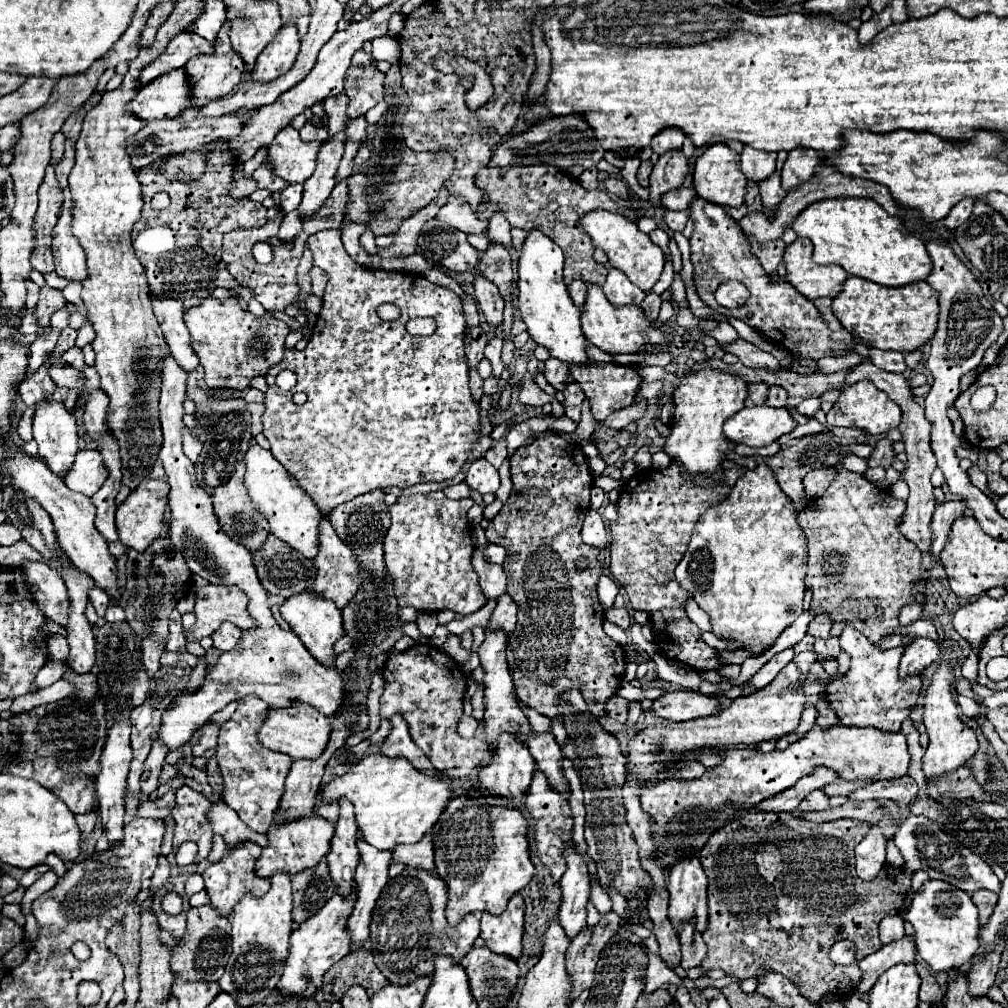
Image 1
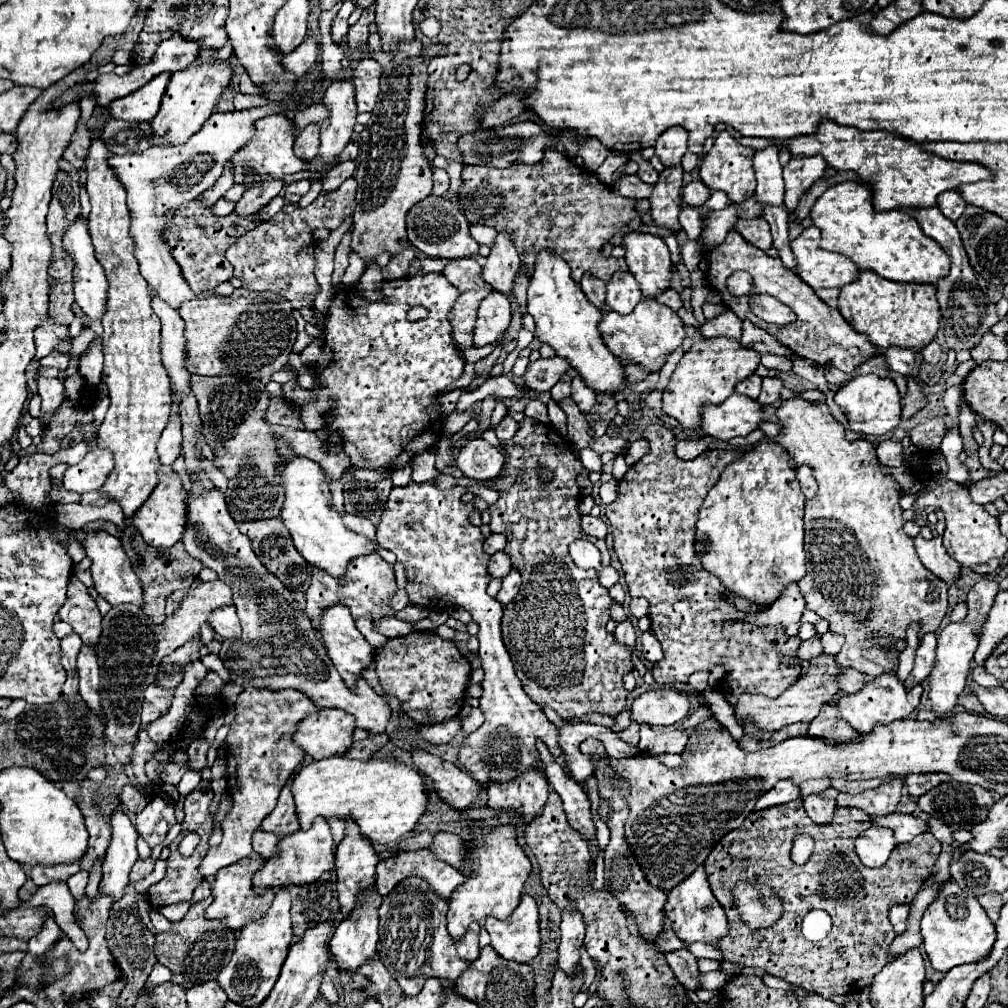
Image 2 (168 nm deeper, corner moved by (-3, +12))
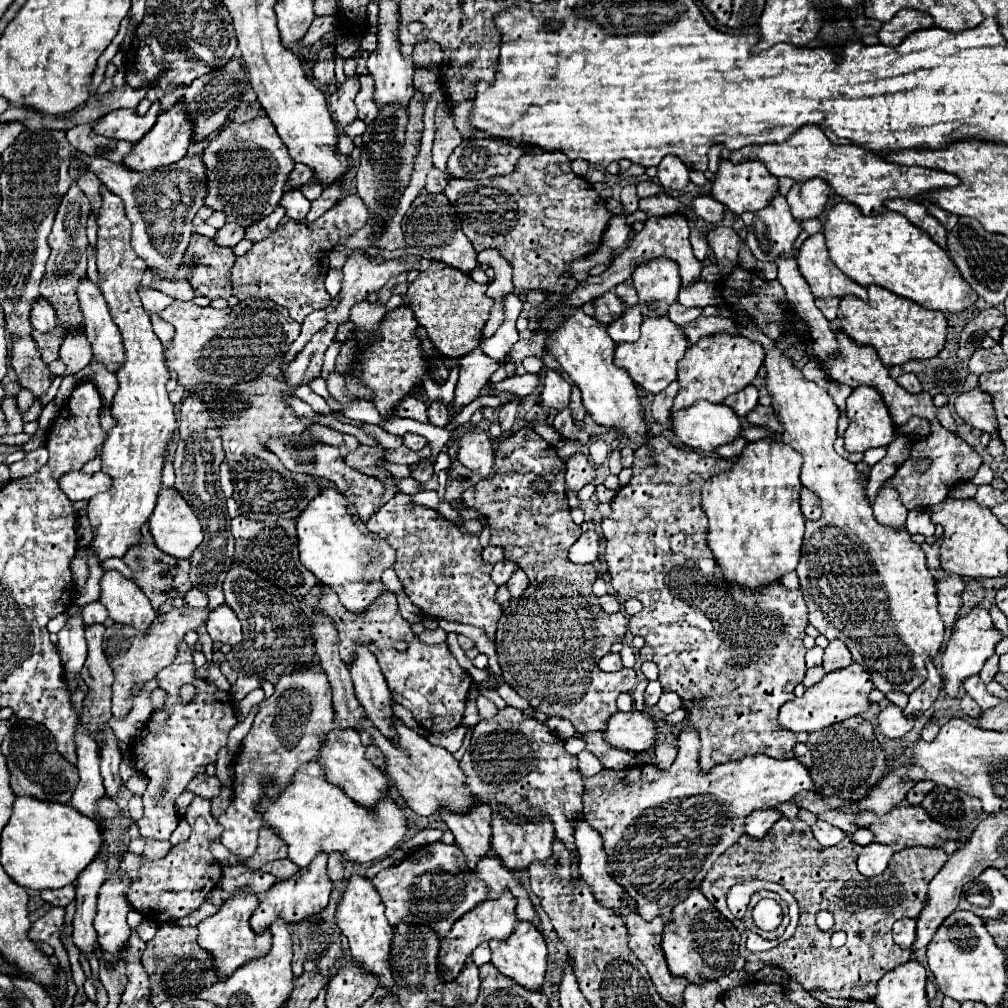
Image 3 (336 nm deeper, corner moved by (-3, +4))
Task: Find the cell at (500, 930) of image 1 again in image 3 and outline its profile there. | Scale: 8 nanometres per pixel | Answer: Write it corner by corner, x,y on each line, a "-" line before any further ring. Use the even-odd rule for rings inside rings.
520,921
508,941
490,941
490,949
492,949
492,965
502,975
510,977
512,981
516,981
516,985
528,991
540,991
540,987
544,985
544,975
546,975
548,949
546,949
542,933
532,923

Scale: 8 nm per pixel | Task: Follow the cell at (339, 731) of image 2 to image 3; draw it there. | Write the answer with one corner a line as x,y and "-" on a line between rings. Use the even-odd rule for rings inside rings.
334,729
332,733
328,733
324,741
324,749
320,749
318,761
324,765
326,779
332,785
340,787
352,801
356,801
364,809
374,809
378,801
382,801
384,797
390,797
390,783
386,775
364,757
364,753
366,753
366,747
362,745
358,731

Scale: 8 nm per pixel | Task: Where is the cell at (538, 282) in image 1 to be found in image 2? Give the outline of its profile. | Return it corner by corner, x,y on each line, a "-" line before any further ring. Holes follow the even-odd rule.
542,249
536,255
534,273
530,275
528,283
528,313
536,321
534,335
542,343
548,343
556,351
556,355
568,359
590,389
600,393
616,393
624,387
624,369
618,363
618,359
608,351
598,333
598,321
602,317
600,309
596,309
586,299
582,289
576,285
576,281
570,275
568,263
564,263
564,259
552,253
550,249

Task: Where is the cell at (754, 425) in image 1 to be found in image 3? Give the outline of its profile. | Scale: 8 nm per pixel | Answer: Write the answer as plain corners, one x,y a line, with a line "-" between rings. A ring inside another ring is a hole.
704,399
696,401
694,405
690,405
686,409
672,413
670,419
672,419
672,433
682,441
682,445
692,447
692,449
700,449
704,453
712,453
716,447
726,445
728,441
734,441
734,437
738,437
742,431
740,419
736,417
736,413
732,413
732,409
728,409
722,403
714,405

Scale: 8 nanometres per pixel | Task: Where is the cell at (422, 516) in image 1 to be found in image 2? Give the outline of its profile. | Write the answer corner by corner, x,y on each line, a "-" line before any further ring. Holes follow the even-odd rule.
410,481
406,487
394,487
390,491
384,515
382,515
382,519
380,519
378,527
376,527
376,539
378,539
378,543
382,547
390,549
398,557
398,561
404,565
406,579
408,579
406,591
408,591
410,603
424,605
428,609
464,607
464,609
470,611
472,619
480,625
480,633
478,633
480,651
478,651
478,655
480,655
482,669
484,669
484,681
482,681
484,695
480,697
480,709
482,709
486,721
484,721
484,725
480,729
476,729
474,733
470,733
464,739
464,745
462,745
460,755
458,755
460,763
464,765
464,769
480,783
508,781
508,779
524,773
526,769
530,769
534,765
540,765
540,761
538,761
540,757
538,757
538,751
534,747
536,739
542,739
548,745
548,749
552,751
552,755
556,757
556,761
562,767
566,767
562,751
560,751
558,741
556,741
556,733
558,731
556,731
554,723
550,723
546,719
544,711
540,709
540,705
536,705
524,693
522,683
516,677
514,665
510,661
508,649
504,647
502,631
500,631
500,625
502,625
502,605
494,597
488,597
488,593
486,593
486,587
492,581
490,573
486,571
490,555
486,555
482,551
484,537
482,537
480,529
470,523
470,513
474,509
474,505
462,501
464,493
466,493
466,487
438,489
438,485
434,481
424,481
424,483

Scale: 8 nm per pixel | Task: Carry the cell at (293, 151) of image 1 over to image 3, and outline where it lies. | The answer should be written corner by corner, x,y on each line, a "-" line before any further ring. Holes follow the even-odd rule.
268,117
226,125
204,149
202,161
206,165
208,187
204,205
212,211
222,211
226,215
226,223
236,223
244,229
276,209
284,193
284,183
294,169
294,161

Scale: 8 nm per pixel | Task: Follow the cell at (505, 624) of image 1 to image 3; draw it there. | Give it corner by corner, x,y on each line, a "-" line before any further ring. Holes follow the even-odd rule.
518,569
518,571
510,577
510,581
508,581
508,591
510,591
510,595
512,595
514,599
518,599
518,597
524,593
526,587
528,587
528,577
526,577
526,573
524,573
522,569

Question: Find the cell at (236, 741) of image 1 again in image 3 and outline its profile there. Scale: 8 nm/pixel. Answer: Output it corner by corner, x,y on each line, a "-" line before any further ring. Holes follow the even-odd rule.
316,659
308,665
282,673
274,687
274,695
260,703
254,725
242,741
242,751
234,763
234,797
228,809
218,817
218,823
224,827
220,841
226,849
240,855
240,863
256,851
258,831
264,823
260,813
254,811
256,803
264,797
264,777
274,777
274,785
268,787
268,797
276,797
278,789
284,789
290,783
300,765
314,761
320,755
326,735
334,729
332,689
326,673
316,669

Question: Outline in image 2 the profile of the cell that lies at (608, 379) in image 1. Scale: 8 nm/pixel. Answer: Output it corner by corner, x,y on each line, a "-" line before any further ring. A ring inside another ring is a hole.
550,357
550,359
538,359
534,361
532,365
528,365
526,373
524,373
524,383
528,389
536,391
536,393
542,393
542,391
550,391
560,375
570,369
570,363
568,359
562,359
562,357

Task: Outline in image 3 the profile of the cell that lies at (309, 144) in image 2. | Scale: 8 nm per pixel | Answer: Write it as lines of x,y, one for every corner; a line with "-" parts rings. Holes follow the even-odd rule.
296,163
294,169
292,169
292,173
290,173
290,177
288,177
288,183
286,183
286,185
292,187
292,189
298,189
300,185
306,185
312,177
314,177
314,175
312,175
312,169
308,169
306,165

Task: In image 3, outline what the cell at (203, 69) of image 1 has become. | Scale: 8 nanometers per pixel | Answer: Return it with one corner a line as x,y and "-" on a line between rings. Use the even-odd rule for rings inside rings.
176,103
172,109
158,115
156,125
150,129
148,135
144,135
144,141
138,141
132,147
132,151
124,157
122,165
126,165
132,171
148,171
148,169
158,169
158,167
164,167
164,165
172,165
186,155
190,141
192,141
190,121
188,121
188,117
184,117
182,105

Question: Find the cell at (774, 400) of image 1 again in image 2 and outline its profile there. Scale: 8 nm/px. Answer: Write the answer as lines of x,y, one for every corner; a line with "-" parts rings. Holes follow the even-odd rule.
764,377
764,385
762,385
762,393
758,397
758,401
762,405
772,405
780,399
780,391
782,391
782,379
778,377

